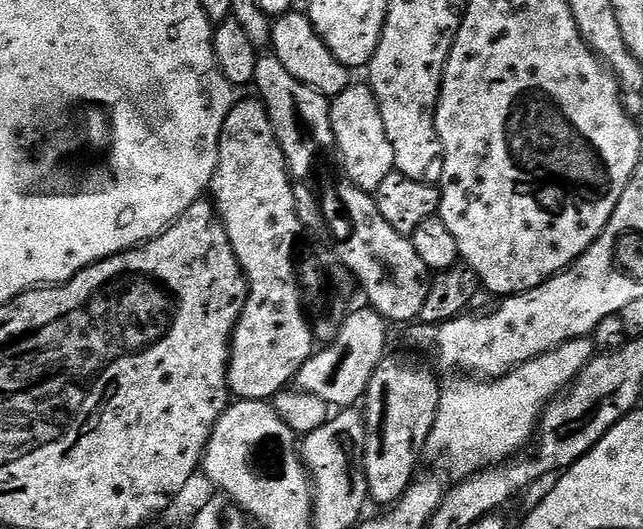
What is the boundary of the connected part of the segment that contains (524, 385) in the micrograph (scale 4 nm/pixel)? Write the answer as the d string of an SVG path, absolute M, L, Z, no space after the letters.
M581 338L568 340L560 344L552 352L542 354L522 367L515 368L507 376L499 378L456 378L452 385L445 387L440 394L438 414L434 418L434 430L428 439L428 448L440 451L444 464L452 478L463 478L480 472L483 468L491 468L515 456L517 452L529 447L536 436L536 426L544 412L544 405L549 404L555 396L559 396L573 380L576 373L588 365L594 355L594 344L591 339Z

